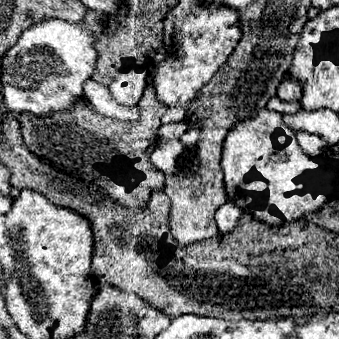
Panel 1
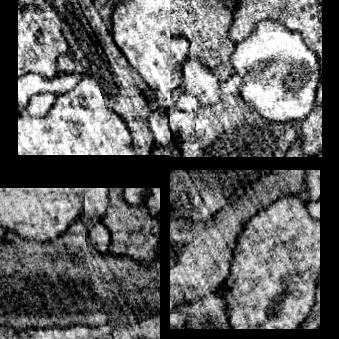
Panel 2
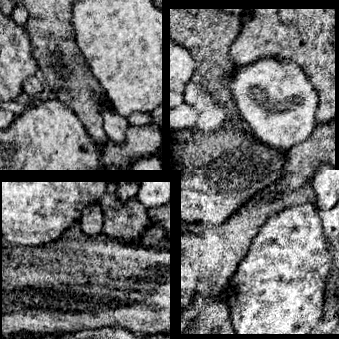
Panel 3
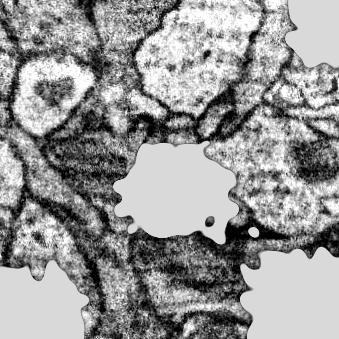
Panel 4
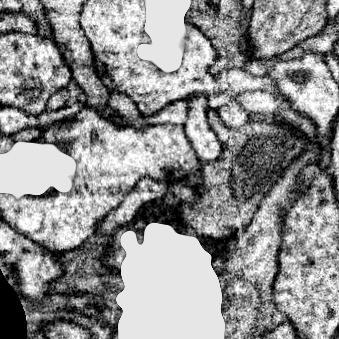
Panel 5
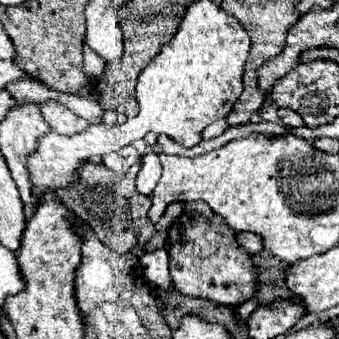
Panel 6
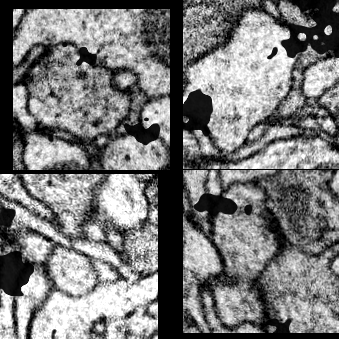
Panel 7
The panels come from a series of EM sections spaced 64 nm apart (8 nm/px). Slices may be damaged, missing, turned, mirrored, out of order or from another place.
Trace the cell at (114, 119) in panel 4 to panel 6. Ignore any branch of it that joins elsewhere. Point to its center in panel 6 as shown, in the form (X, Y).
(120, 161)

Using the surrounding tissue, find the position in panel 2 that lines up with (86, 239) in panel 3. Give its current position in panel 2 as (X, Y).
(94, 257)

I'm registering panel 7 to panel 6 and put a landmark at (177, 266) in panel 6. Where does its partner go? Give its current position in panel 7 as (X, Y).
(38, 100)

